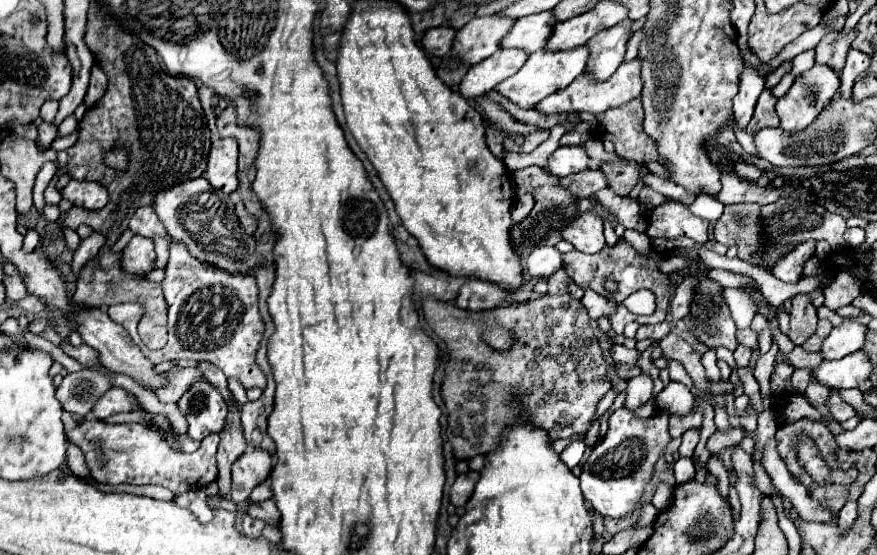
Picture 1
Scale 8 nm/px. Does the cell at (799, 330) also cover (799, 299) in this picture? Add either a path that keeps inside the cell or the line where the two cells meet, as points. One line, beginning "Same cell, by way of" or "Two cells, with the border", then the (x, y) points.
Same cell, by way of (799, 315)

